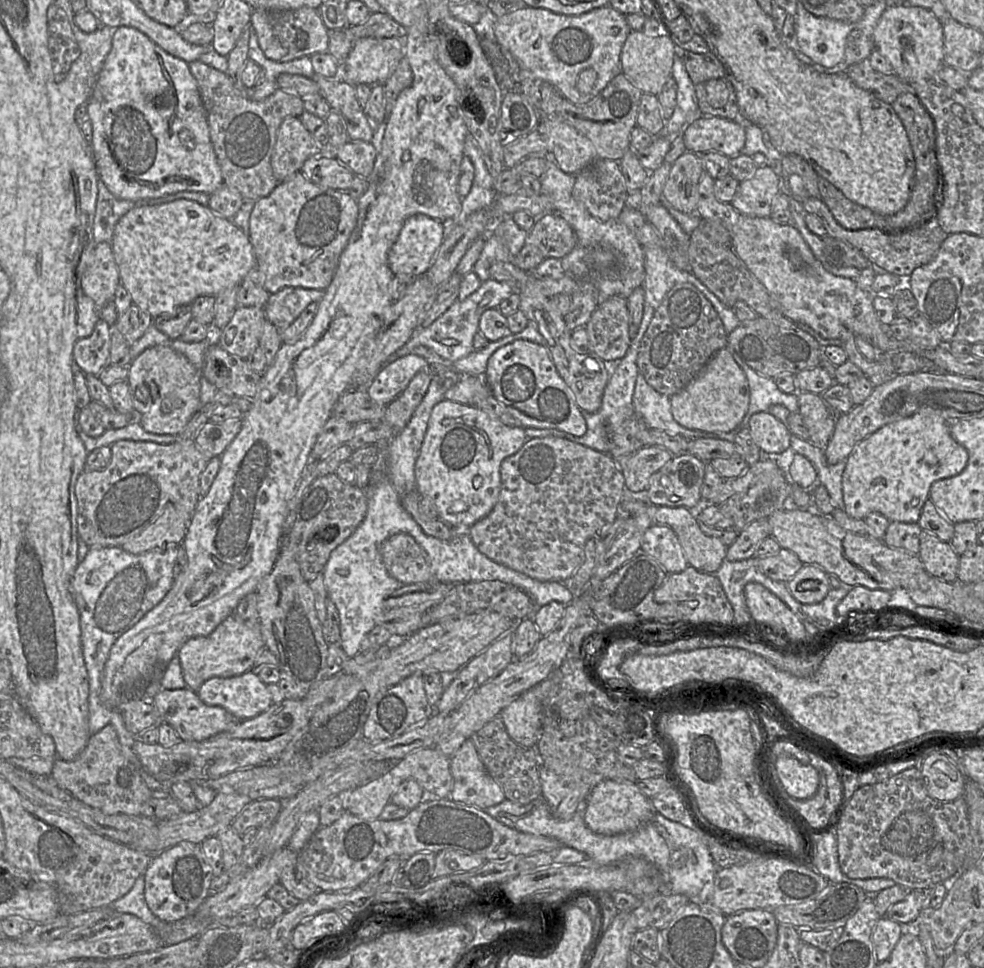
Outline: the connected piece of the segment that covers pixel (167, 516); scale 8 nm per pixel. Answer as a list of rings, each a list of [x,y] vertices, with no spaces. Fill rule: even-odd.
[[[168,503],[164,513],[155,522],[121,547],[131,554],[141,554],[170,542],[181,544],[190,519],[191,514],[178,511],[172,503]]]

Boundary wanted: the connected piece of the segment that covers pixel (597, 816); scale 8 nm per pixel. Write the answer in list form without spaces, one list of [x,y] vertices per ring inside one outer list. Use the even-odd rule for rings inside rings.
[[[603,780],[591,790],[586,798],[584,821],[594,833],[616,835],[636,830],[652,820],[655,813],[651,799],[642,794],[636,782]]]

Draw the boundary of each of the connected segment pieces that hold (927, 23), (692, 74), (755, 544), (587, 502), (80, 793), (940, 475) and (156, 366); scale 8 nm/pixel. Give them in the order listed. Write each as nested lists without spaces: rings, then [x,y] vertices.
[[[907,4],[889,5],[875,27],[873,40],[875,50],[889,61],[894,74],[908,83],[933,79],[943,64],[943,24],[928,9]]]
[[[676,43],[676,57],[681,59],[691,81],[695,85],[711,79],[726,77],[725,66],[717,55],[711,51],[698,54],[679,48]]]
[[[768,518],[753,521],[739,531],[736,540],[727,547],[726,559],[740,561],[754,557],[761,542],[770,535]]]
[[[554,436],[529,438],[517,453],[502,461],[500,473],[501,491],[496,505],[486,517],[469,527],[467,533],[474,545],[491,560],[530,576],[531,578],[540,581],[567,581],[581,566],[587,541],[595,534],[611,525],[617,517],[621,515],[620,505],[625,495],[626,488],[625,478],[617,460],[608,453],[594,450],[572,442],[571,440]]]
[[[110,724],[91,735],[83,752],[71,761],[56,759],[50,776],[63,790],[107,815],[151,816],[151,790],[139,770],[124,756],[117,733]]]
[[[922,407],[912,416],[886,424],[859,442],[847,458],[842,479],[847,515],[864,519],[869,513],[878,512],[890,522],[918,523],[932,484],[960,474],[968,464],[968,451],[951,436],[951,424],[938,411]]]
[[[171,345],[154,346],[144,350],[128,366],[129,385],[133,408],[140,414],[139,423],[144,430],[159,435],[178,435],[200,409],[200,378],[198,371],[186,357],[174,351]]]

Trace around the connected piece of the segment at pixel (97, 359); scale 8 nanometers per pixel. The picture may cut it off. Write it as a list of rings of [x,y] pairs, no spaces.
[[[102,318],[89,337],[79,339],[73,347],[74,363],[85,373],[97,376],[109,364],[111,326]]]

